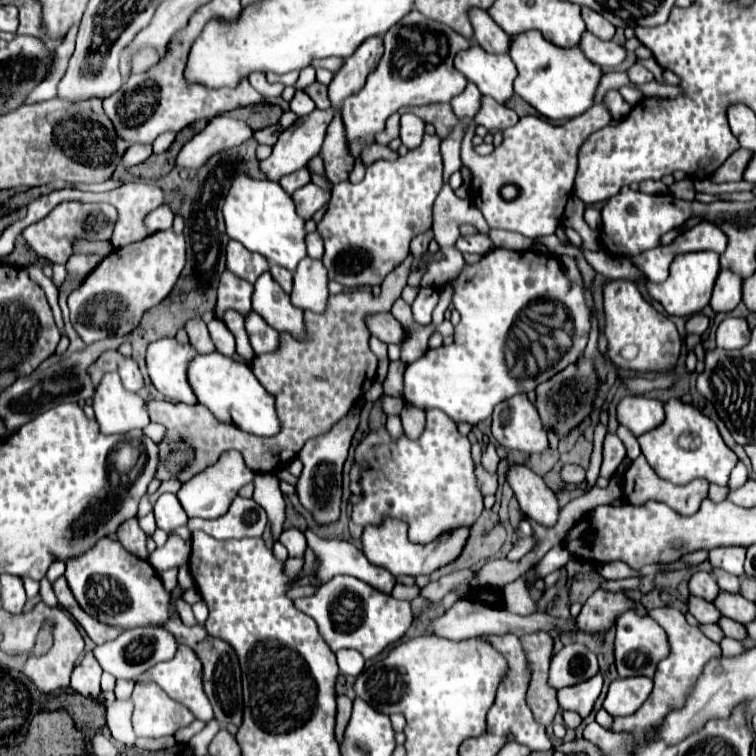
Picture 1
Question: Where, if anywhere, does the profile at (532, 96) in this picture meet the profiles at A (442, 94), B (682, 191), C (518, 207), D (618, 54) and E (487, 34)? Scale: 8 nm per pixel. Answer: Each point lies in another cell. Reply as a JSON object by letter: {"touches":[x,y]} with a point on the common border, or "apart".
{"A":"apart","B":"apart","C":{"touches":[563,119]},"D":{"touches":[590,60]},"E":{"touches":[510,46]}}

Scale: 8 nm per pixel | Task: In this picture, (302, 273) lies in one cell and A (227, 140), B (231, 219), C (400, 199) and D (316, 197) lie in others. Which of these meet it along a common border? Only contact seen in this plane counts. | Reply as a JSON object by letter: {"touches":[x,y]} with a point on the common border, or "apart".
{"A":"apart","B":{"touches":[299,263]},"C":{"touches":[326,269]},"D":"apart"}

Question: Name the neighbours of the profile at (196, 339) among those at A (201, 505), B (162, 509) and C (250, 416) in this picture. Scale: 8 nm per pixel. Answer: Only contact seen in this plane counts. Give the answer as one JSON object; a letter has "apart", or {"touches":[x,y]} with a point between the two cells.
{"A":"apart","B":"apart","C":{"touches":[207,353]}}

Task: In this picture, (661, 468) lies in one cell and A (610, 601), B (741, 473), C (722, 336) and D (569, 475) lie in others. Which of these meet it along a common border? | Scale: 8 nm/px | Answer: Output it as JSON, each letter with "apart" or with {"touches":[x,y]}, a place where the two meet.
{"A":"apart","B":{"touches":[731,473]},"C":"apart","D":"apart"}

